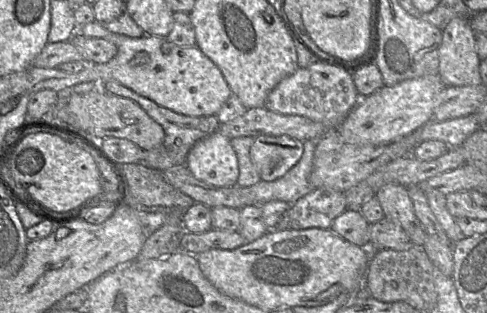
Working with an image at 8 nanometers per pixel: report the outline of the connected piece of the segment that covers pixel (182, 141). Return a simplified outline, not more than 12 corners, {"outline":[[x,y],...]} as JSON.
{"outline":[[117,81],[103,89],[135,101],[164,130],[163,143],[143,151],[145,166],[185,164],[190,149],[218,130],[216,115],[187,116]]}

